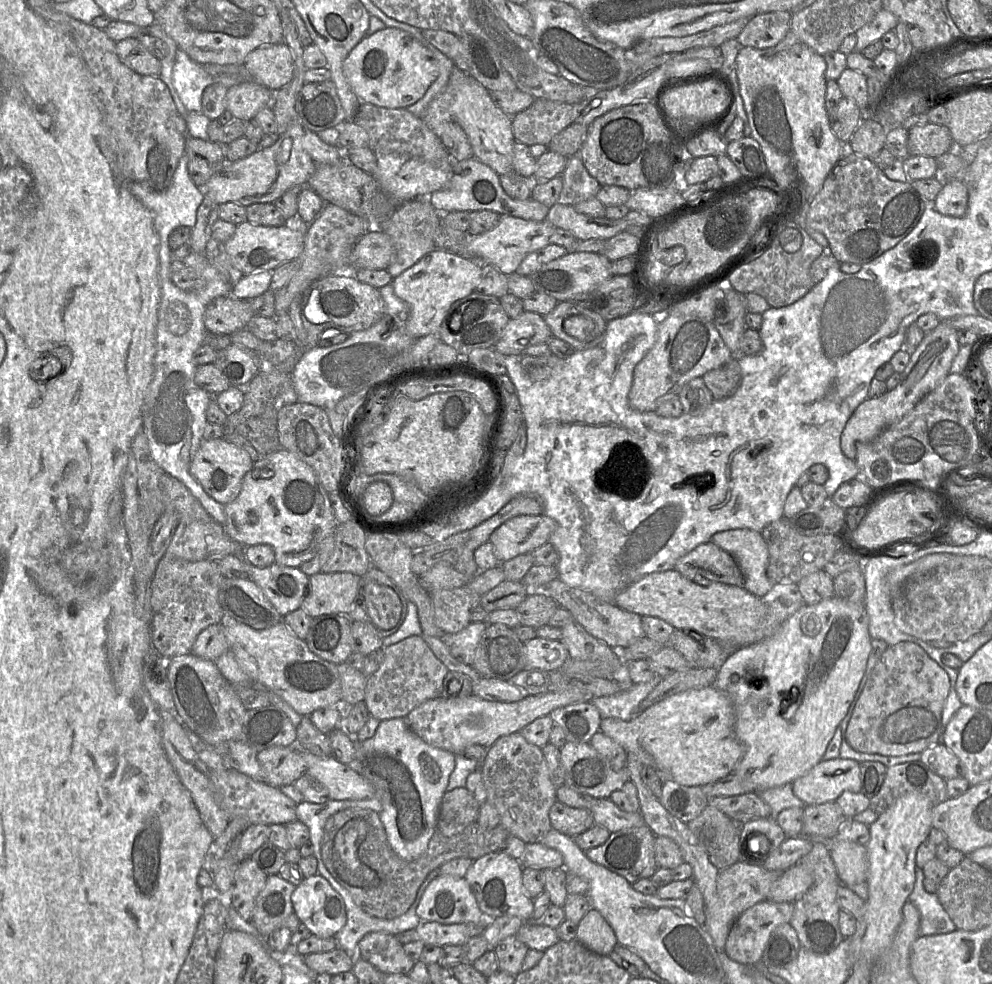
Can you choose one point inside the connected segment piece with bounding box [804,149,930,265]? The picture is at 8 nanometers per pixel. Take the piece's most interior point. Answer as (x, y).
(862, 213)

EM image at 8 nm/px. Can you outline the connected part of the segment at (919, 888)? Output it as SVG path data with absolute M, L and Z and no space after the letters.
M916 867L914 889L908 897L908 901L920 913L919 936L946 934L955 931L957 927L942 907L936 892L925 891L924 879L923 868Z

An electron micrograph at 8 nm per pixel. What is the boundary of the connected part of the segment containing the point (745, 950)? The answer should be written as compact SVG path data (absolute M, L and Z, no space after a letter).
M768 900L759 902L745 910L733 923L725 944L725 954L745 966L754 966L761 962L762 954L773 930L789 923L794 910L793 903L776 903Z

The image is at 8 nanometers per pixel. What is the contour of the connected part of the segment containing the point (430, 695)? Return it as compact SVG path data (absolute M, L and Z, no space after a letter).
M410 636L384 648L381 665L366 682L364 701L370 717L380 721L405 718L417 706L441 695L443 680L448 671L422 636Z

